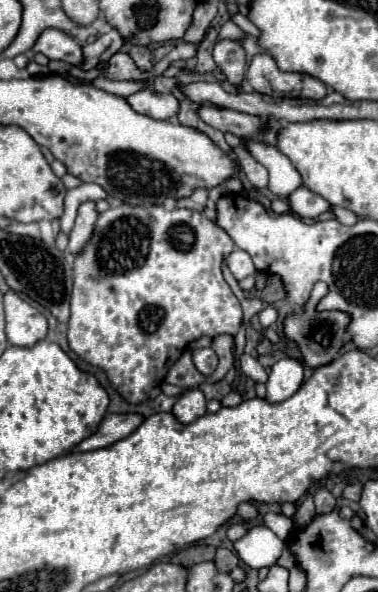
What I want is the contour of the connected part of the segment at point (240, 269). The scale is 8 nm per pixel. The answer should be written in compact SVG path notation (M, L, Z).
M233 249L229 255L227 255L227 267L231 269L231 273L235 275L237 281L245 279L247 275L253 275L257 269L249 257L249 253L245 253L243 249Z

